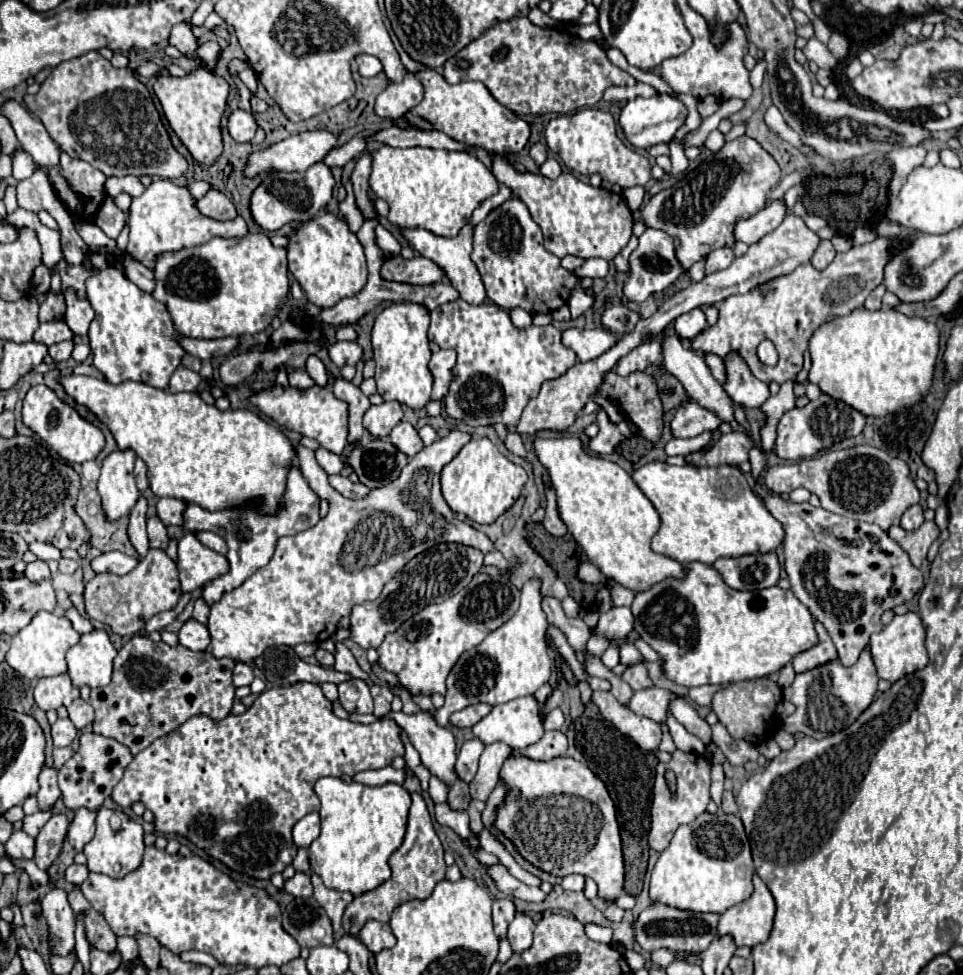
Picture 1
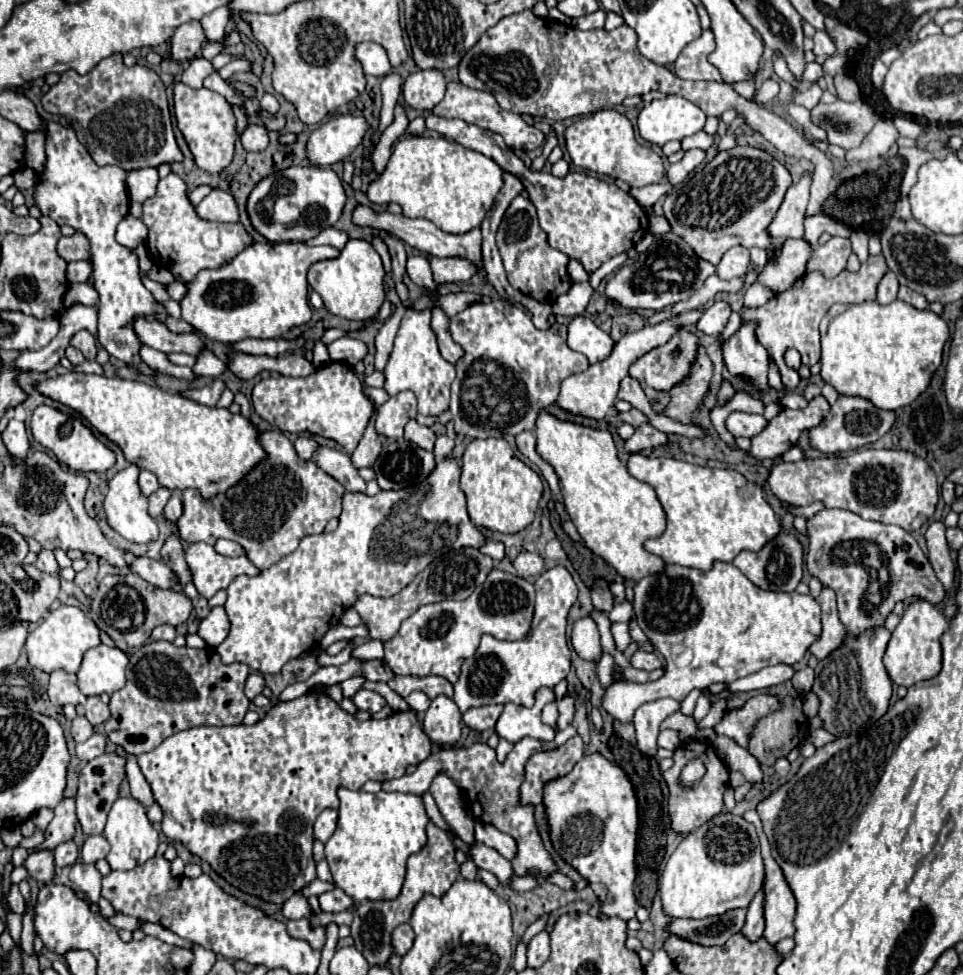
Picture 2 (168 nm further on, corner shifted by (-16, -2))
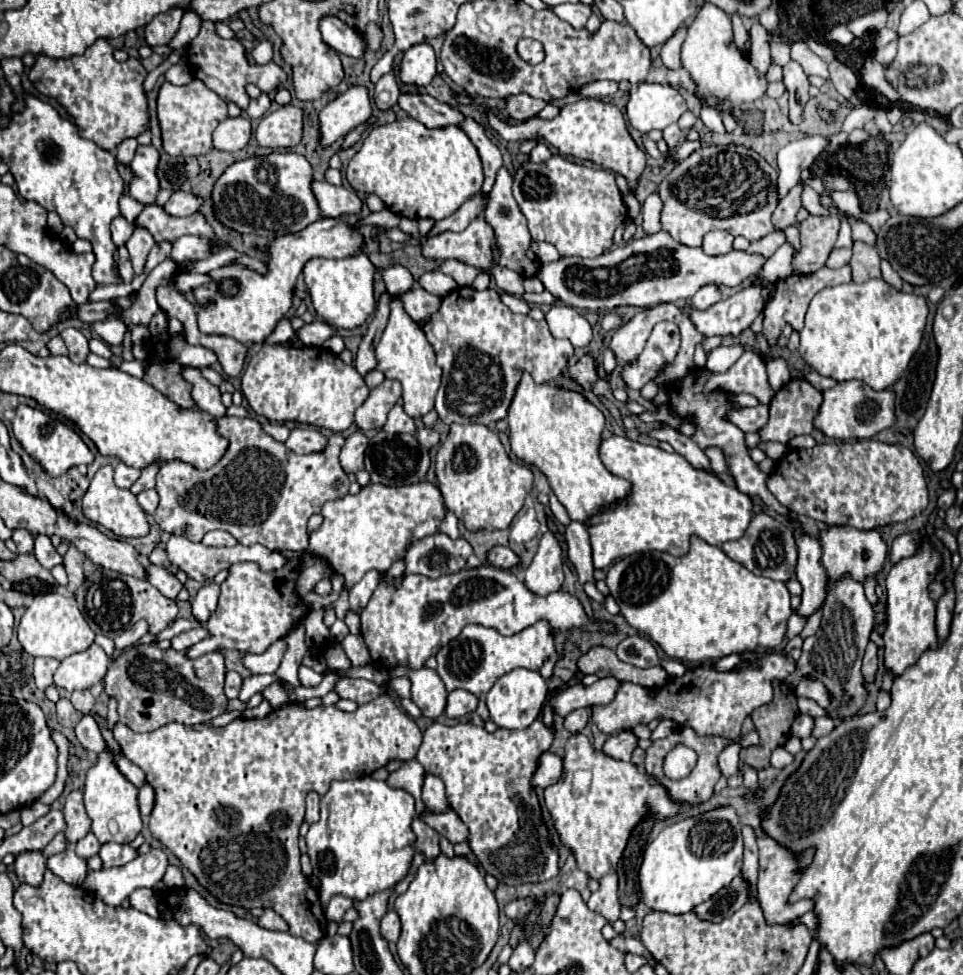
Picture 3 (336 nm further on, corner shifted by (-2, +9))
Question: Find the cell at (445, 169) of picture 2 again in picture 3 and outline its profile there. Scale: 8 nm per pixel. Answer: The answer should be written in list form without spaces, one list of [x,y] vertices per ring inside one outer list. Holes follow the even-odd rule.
[[[404,117],[396,119],[394,123],[378,125],[368,133],[360,151],[352,157],[346,169],[346,179],[354,191],[378,195],[384,201],[384,205],[400,217],[410,217],[410,219],[432,217],[438,221],[452,215],[466,199],[480,193],[484,173],[478,151],[464,131],[460,131],[454,125],[428,129],[426,125],[418,123],[412,117]]]

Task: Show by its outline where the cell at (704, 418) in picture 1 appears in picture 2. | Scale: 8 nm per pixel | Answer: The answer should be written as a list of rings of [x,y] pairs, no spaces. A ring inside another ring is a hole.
[[[732,412],[726,418],[726,428],[728,432],[732,432],[734,436],[746,436],[752,438],[756,436],[768,422],[764,420],[764,416],[756,416],[756,414],[746,414],[746,412]]]

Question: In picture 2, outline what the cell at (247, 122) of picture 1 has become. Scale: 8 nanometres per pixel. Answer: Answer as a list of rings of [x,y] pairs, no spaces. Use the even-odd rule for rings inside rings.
[[[250,124],[244,132],[242,132],[242,146],[250,152],[260,152],[268,146],[268,132],[264,126],[258,124]]]

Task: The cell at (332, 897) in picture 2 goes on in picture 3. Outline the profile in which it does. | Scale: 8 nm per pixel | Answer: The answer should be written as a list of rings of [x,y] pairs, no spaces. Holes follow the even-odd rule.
[[[342,895],[332,897],[332,901],[330,901],[330,903],[328,903],[328,907],[326,907],[326,917],[328,917],[328,921],[342,923],[344,913],[346,913],[352,905],[354,905],[354,901],[352,901],[352,899],[348,899],[348,897],[342,897]]]

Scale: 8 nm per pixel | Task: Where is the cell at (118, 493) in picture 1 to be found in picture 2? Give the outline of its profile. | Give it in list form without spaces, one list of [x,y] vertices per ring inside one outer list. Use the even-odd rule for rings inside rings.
[[[130,464],[128,468],[120,470],[112,480],[110,480],[110,490],[106,494],[104,502],[104,512],[108,518],[108,524],[122,534],[130,542],[150,542],[158,538],[158,526],[156,520],[150,518],[148,514],[148,498],[140,494],[140,484],[138,484],[138,474],[140,468],[136,464]]]

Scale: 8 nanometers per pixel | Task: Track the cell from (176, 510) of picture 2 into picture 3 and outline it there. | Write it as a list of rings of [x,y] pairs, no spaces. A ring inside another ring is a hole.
[[[146,489],[146,491],[138,493],[136,499],[138,499],[138,505],[140,505],[148,515],[152,515],[154,509],[158,507],[158,493],[156,493],[154,489]]]

